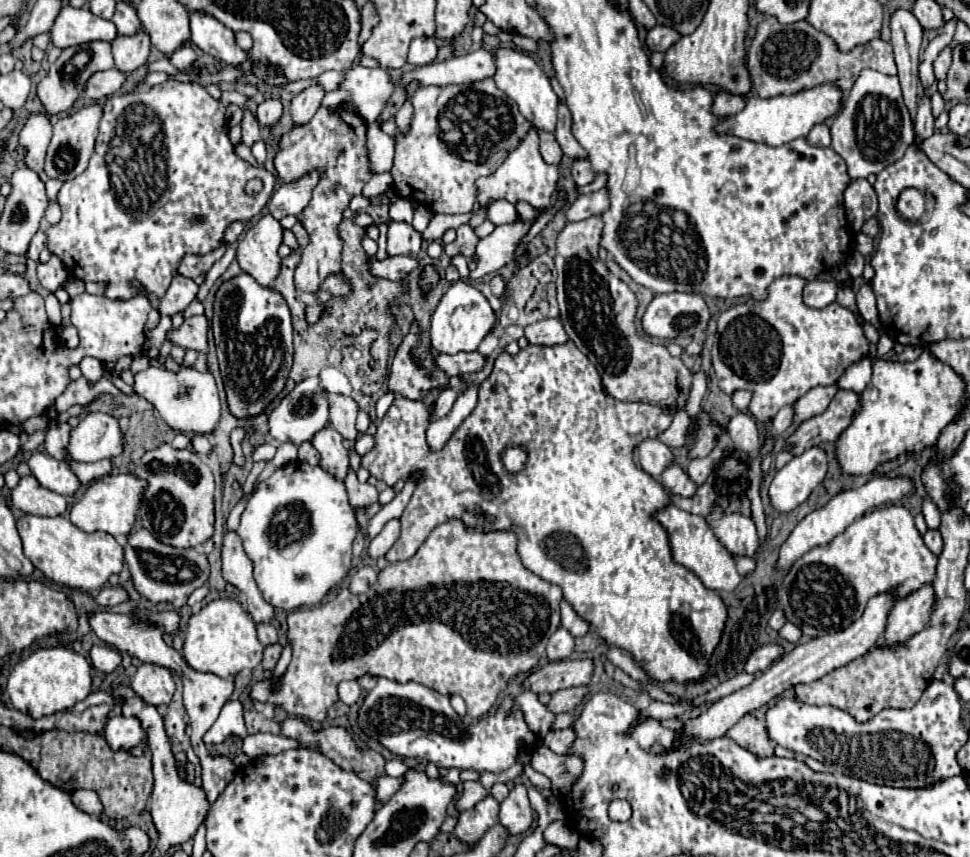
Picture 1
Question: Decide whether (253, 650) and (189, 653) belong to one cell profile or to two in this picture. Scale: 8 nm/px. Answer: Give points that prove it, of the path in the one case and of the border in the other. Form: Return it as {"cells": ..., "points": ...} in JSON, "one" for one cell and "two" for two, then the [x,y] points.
{"cells":"one","points":[[221,648]]}

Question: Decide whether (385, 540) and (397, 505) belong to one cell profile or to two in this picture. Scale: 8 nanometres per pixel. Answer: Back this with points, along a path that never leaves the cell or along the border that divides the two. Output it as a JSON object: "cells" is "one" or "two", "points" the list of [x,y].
{"cells":"two","points":[[368,539],[374,539],[375,537],[377,537],[377,535],[383,530],[383,527],[389,521],[391,521],[391,519],[400,520]]}

